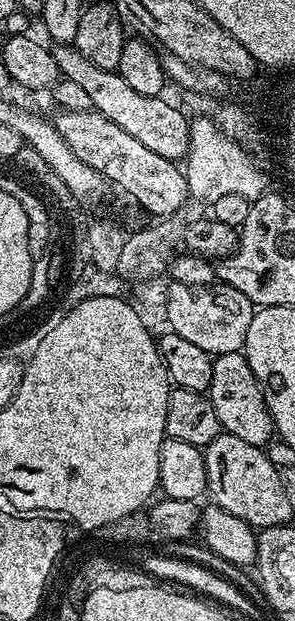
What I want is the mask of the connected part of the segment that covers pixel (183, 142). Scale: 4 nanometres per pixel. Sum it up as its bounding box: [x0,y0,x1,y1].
[53,45,191,161]

